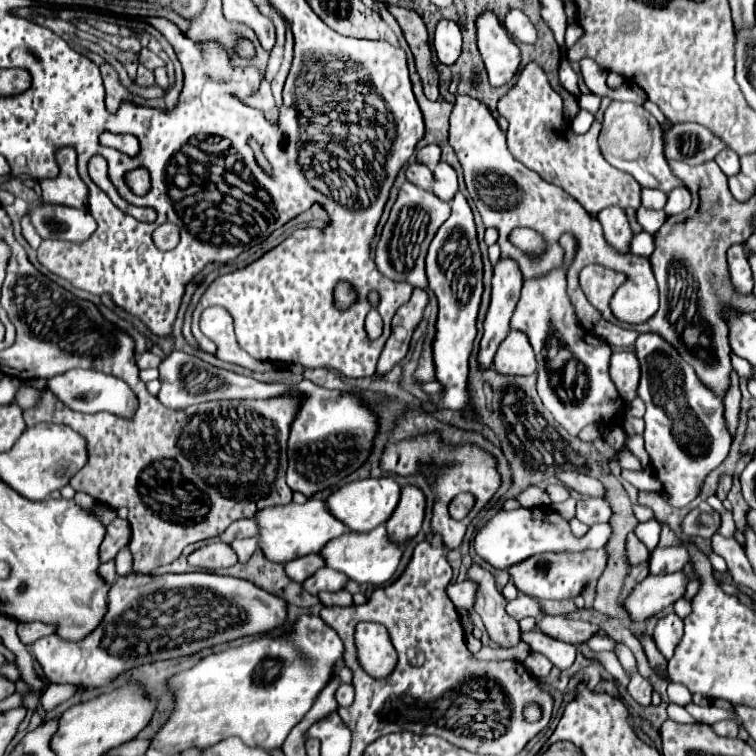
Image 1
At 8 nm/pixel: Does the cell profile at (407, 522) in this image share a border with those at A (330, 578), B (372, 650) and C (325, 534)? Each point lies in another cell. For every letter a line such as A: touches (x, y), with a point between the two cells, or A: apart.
A: apart
B: apart
C: apart

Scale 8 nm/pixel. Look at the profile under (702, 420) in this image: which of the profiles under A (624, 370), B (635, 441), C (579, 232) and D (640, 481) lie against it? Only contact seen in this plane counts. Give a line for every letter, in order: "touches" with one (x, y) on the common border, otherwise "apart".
A: touches (640, 371)
B: touches (647, 451)
C: touches (635, 341)
D: touches (657, 477)

